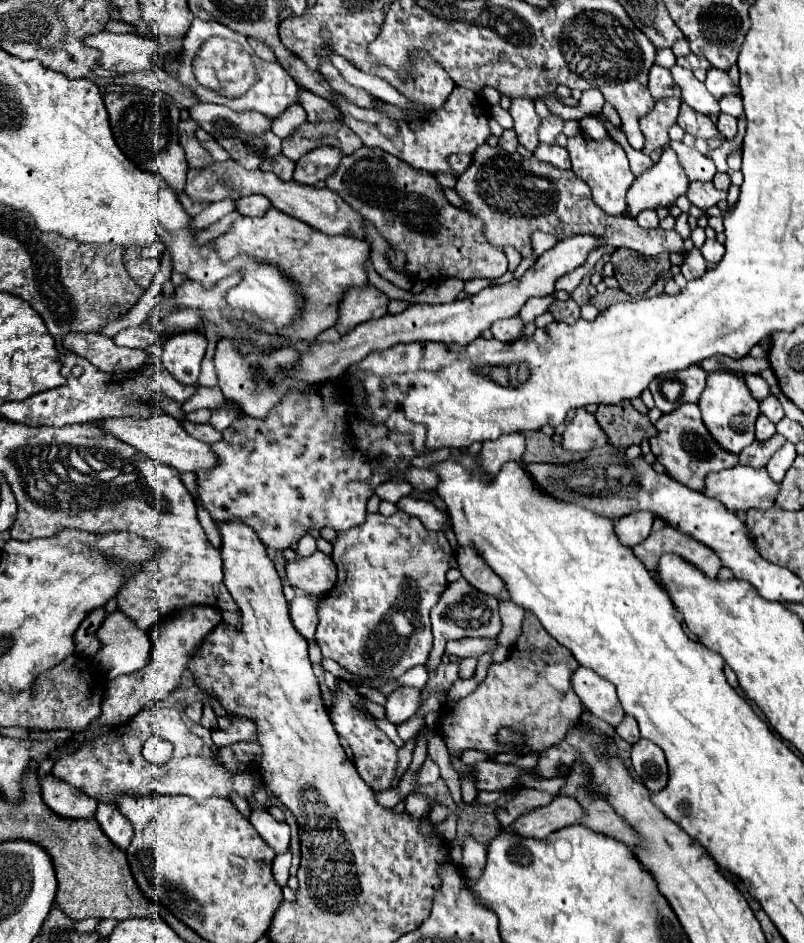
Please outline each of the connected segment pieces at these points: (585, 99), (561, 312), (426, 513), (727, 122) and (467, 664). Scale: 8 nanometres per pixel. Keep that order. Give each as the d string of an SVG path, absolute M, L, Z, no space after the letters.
M591 88L591 90L585 90L579 104L577 106L563 106L561 102L557 102L551 94L545 96L545 104L547 108L551 108L553 112L559 112L559 114L565 114L569 120L581 120L583 116L597 116L601 110L603 110L603 94L597 90L597 88Z
M569 298L567 302L561 302L561 300L555 300L551 306L549 306L549 312L553 314L553 318L557 322L567 322L567 324L575 324L575 320L579 318L579 304Z
M413 496L401 498L397 502L397 508L407 512L407 514L411 514L411 516L417 516L427 530L435 530L437 532L447 522L447 516L441 510L437 510L431 502L427 502L427 500L413 500Z
M721 113L718 117L717 128L723 132L727 140L733 140L737 136L738 120L735 116Z
M465 658L459 664L459 677L462 679L470 678L474 675L477 667L477 658Z

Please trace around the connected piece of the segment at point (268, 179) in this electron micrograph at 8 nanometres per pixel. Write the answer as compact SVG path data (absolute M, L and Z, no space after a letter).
M235 160L213 162L211 166L205 166L205 168L189 168L185 192L193 200L201 200L201 202L217 202L217 200L223 200L223 198L239 200L243 196L263 194L263 196L267 196L271 200L271 204L277 210L283 210L289 216L299 218L299 220L311 224L313 228L319 228L321 232L327 232L329 236L353 234L353 236L365 238L363 216L359 212L355 212L349 204L345 204L343 198L337 196L335 192L331 192L329 188L305 186L305 184L299 184L295 180L283 182L273 172L261 172L259 168L257 170L247 170Z

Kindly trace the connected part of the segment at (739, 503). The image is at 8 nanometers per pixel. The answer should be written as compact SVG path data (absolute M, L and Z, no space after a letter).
M735 468L707 476L707 496L723 502L731 512L737 510L769 510L775 506L775 496L781 484L775 482L767 468Z

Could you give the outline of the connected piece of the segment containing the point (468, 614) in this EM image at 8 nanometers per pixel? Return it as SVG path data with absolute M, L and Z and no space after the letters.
M459 578L457 582L449 584L443 592L437 606L431 610L431 624L433 624L433 650L429 654L429 668L439 666L439 660L445 650L447 640L459 640L459 638L495 638L501 630L499 620L499 600L495 596L489 596L485 592L479 592L471 584L467 584L465 578Z

